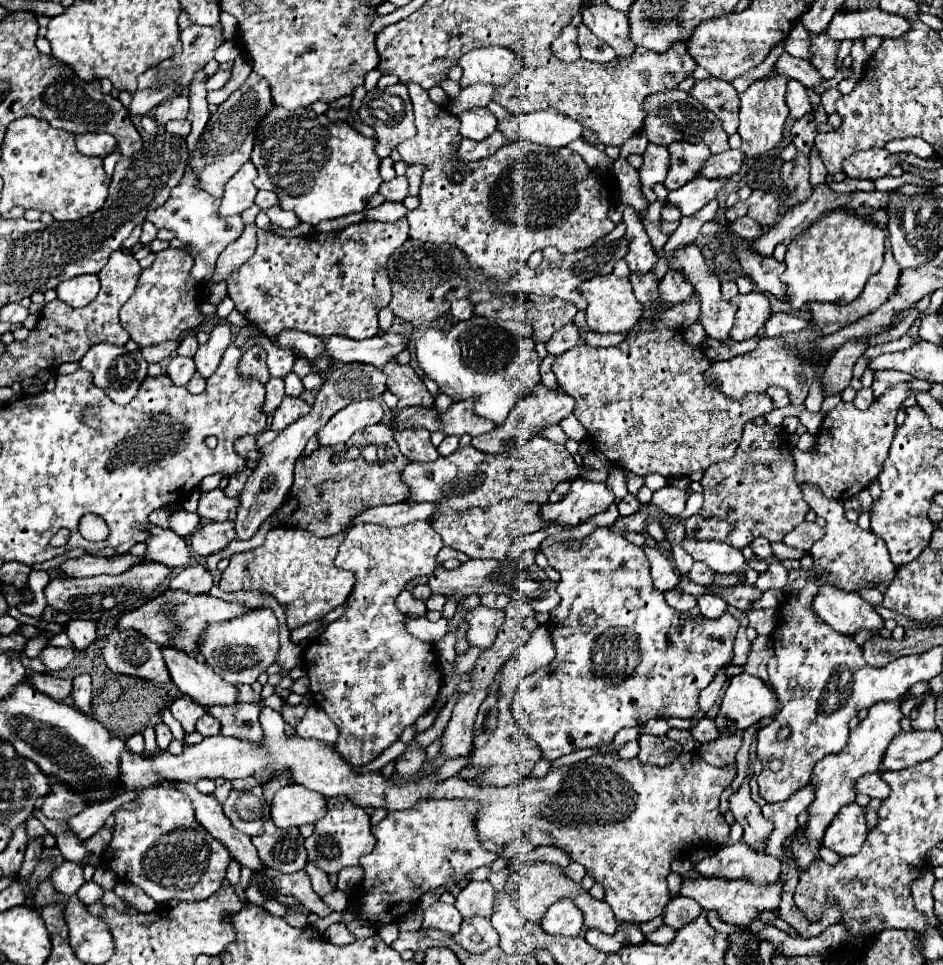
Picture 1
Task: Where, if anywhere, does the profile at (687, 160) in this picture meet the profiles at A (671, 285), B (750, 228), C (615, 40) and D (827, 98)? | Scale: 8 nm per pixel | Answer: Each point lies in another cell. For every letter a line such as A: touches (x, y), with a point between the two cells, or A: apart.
A: apart
B: apart
C: apart
D: apart

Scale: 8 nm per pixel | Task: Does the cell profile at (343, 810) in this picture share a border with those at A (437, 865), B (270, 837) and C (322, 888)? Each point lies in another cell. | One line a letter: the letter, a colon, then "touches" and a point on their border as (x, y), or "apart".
A: touches (374, 845)
B: touches (305, 850)
C: touches (317, 868)

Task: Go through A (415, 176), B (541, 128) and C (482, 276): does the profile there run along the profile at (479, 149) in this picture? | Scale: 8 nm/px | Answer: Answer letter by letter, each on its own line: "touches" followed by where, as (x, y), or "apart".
A: apart
B: touches (504, 133)
C: touches (479, 158)

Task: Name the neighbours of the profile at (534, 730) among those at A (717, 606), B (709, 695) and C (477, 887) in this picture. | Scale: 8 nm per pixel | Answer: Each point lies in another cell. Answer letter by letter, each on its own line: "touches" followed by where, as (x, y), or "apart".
A: touches (713, 618)
B: touches (708, 685)
C: apart

